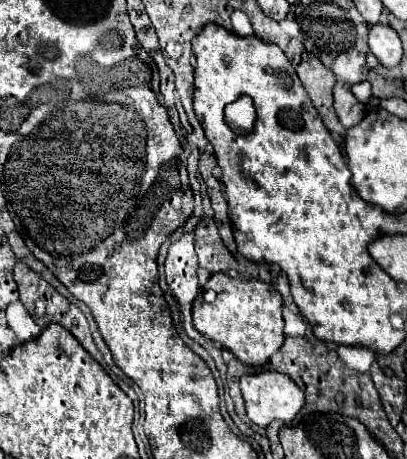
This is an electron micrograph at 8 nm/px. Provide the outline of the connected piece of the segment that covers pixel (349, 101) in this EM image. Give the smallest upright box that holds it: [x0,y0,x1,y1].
[334,82,364,128]

